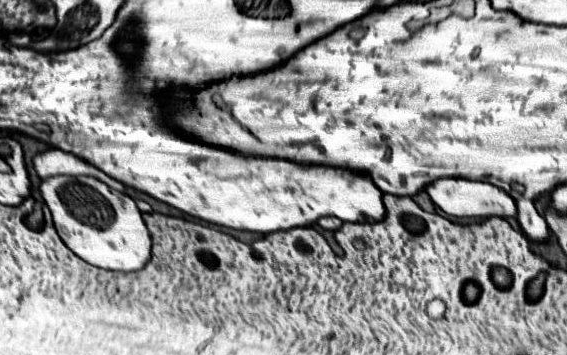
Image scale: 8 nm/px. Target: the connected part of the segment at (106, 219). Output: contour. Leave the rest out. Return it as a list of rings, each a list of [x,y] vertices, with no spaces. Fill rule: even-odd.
[[[49,177],[39,185],[39,193],[53,215],[53,223],[57,227],[59,237],[83,261],[87,261],[95,267],[101,267],[101,269],[111,269],[111,271],[139,271],[149,261],[151,237],[149,237],[147,227],[141,217],[141,213],[151,211],[149,203],[137,201],[137,205],[135,205],[135,201],[129,195],[113,191],[113,189],[105,187],[101,181],[95,181],[93,177]]]

